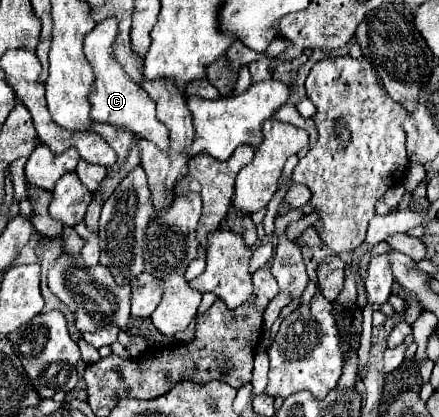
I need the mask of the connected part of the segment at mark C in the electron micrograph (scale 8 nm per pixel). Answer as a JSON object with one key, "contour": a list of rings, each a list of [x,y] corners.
{"contour":[[[108,17],[104,21],[100,21],[92,33],[86,35],[84,39],[84,53],[88,57],[88,61],[94,67],[94,89],[90,91],[88,99],[92,105],[90,117],[98,123],[110,123],[116,127],[124,127],[128,131],[132,131],[134,135],[148,139],[152,143],[156,143],[162,151],[168,151],[168,127],[164,127],[164,123],[158,121],[156,117],[156,103],[154,99],[138,85],[130,79],[130,75],[122,69],[122,65],[116,61],[112,47],[118,35],[118,21],[116,17]]]}

